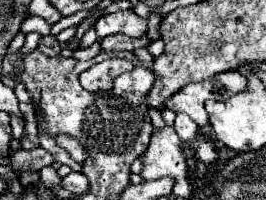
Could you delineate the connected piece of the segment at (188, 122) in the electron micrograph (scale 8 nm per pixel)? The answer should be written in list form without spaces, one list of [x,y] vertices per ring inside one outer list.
[[[186,113],[176,115],[174,129],[176,129],[178,137],[182,137],[182,141],[192,141],[196,137],[196,133],[198,133],[198,125]]]

